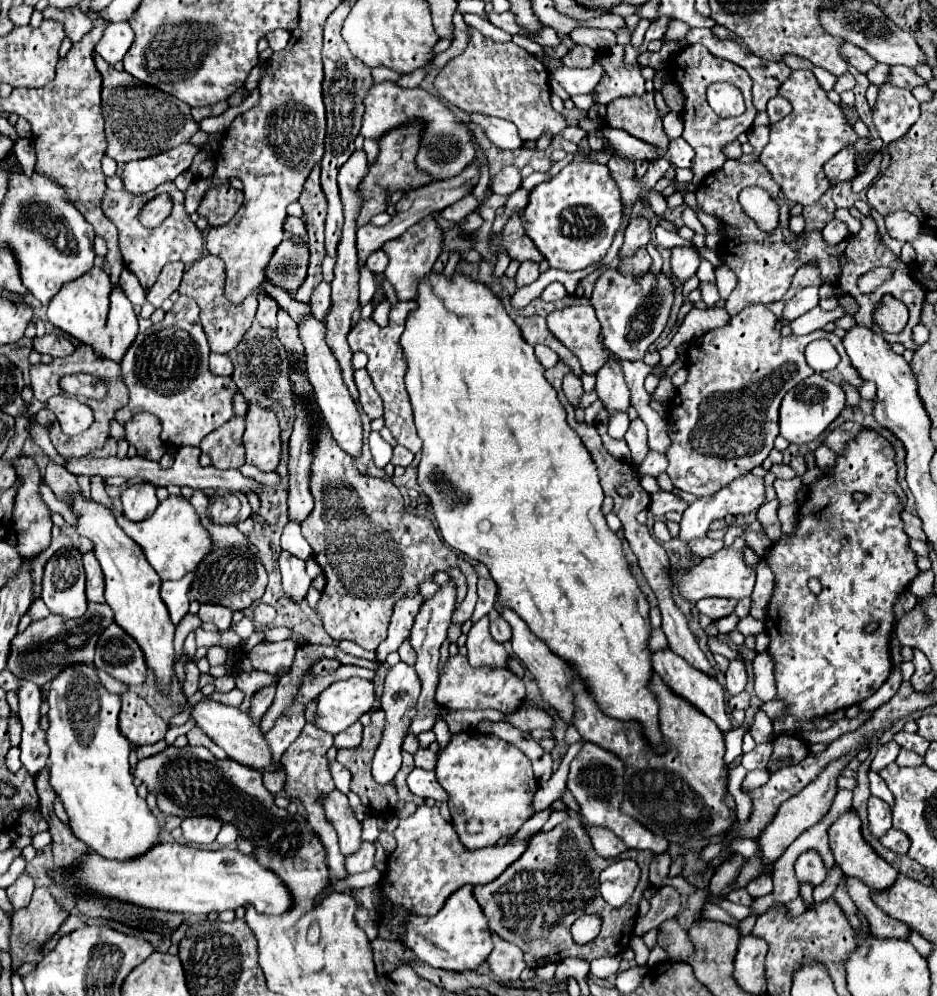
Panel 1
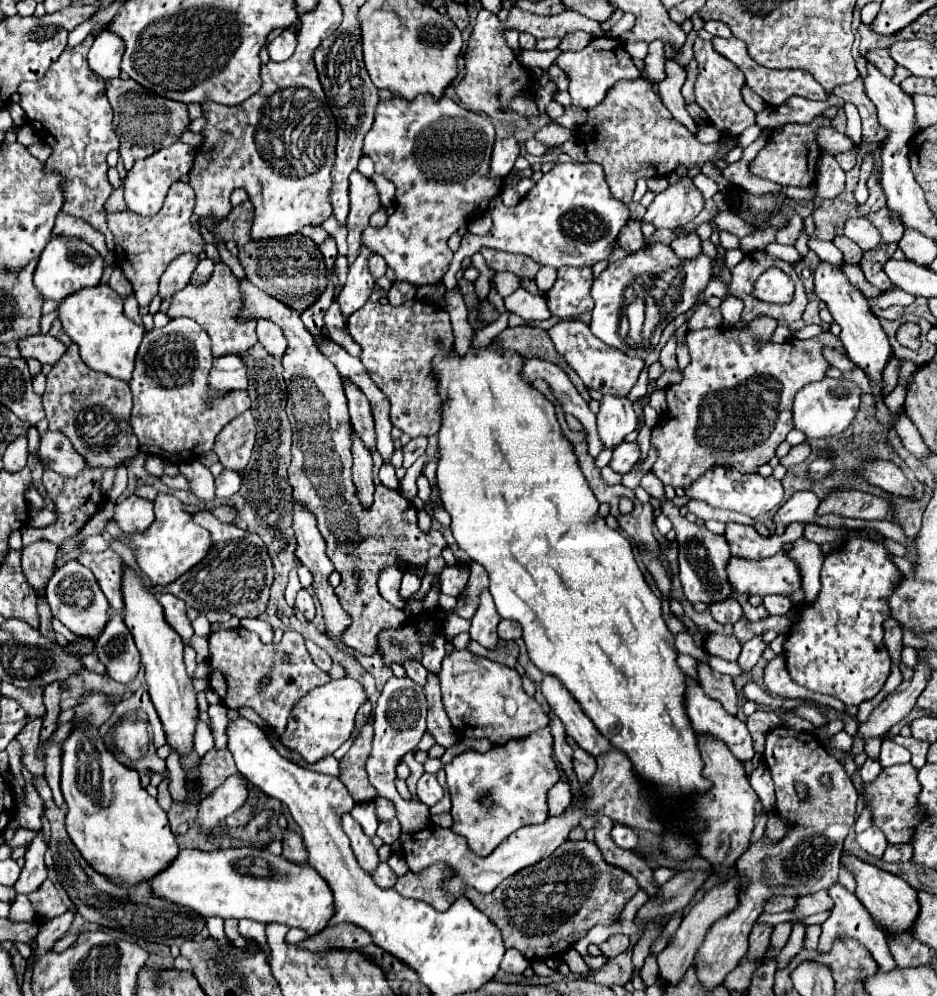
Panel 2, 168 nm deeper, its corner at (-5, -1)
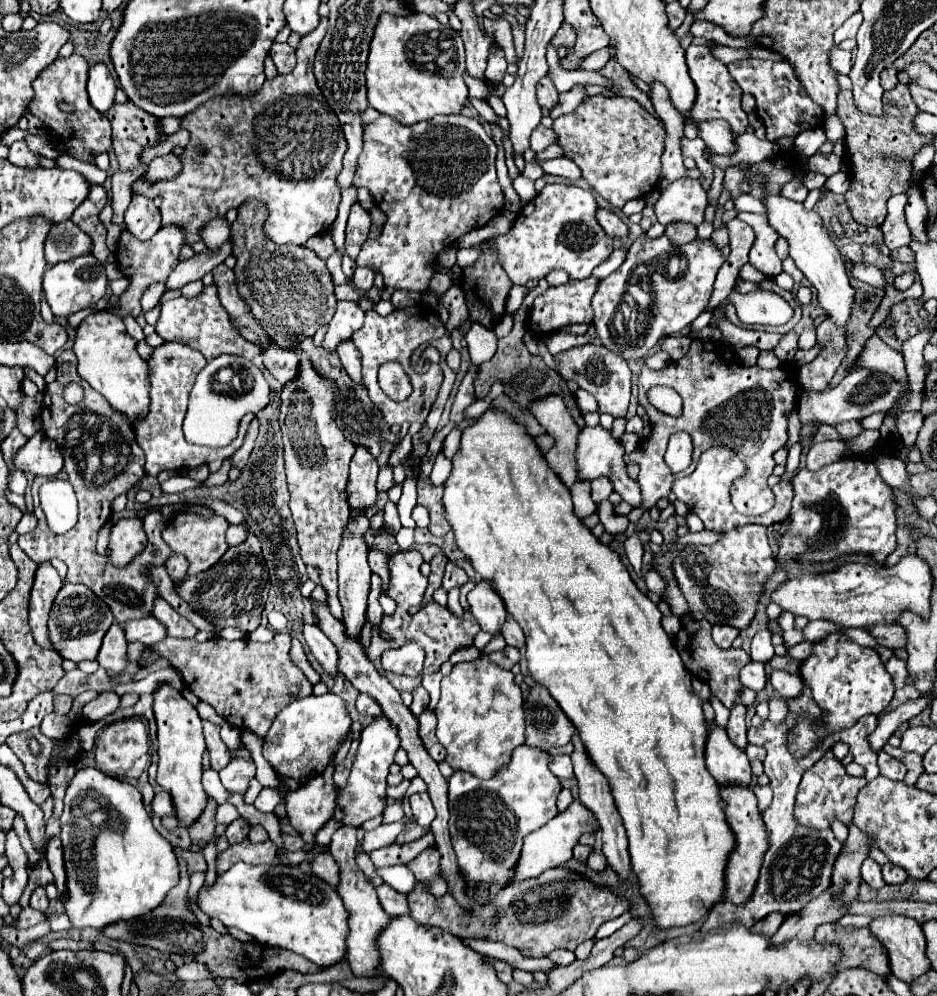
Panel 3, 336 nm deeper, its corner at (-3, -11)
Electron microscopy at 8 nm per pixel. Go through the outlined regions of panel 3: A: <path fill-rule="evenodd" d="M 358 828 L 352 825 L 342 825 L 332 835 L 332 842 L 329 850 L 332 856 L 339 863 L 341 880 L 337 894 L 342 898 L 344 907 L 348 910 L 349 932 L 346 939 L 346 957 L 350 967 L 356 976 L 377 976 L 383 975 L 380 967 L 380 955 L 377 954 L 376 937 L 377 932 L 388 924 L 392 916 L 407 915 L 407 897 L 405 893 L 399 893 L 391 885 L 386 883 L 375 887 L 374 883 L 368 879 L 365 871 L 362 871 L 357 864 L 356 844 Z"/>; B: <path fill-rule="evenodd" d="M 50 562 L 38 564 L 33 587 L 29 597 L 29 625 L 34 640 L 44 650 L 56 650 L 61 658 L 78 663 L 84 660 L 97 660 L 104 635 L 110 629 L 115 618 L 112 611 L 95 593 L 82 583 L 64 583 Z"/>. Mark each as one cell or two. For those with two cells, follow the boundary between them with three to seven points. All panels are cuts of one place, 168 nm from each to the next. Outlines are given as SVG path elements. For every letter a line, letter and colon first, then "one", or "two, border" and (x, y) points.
A: two, border (377, 888), (376, 896), (378, 902), (390, 917)
B: two, border (64, 583), (56, 592), (47, 621), (48, 633), (54, 648)

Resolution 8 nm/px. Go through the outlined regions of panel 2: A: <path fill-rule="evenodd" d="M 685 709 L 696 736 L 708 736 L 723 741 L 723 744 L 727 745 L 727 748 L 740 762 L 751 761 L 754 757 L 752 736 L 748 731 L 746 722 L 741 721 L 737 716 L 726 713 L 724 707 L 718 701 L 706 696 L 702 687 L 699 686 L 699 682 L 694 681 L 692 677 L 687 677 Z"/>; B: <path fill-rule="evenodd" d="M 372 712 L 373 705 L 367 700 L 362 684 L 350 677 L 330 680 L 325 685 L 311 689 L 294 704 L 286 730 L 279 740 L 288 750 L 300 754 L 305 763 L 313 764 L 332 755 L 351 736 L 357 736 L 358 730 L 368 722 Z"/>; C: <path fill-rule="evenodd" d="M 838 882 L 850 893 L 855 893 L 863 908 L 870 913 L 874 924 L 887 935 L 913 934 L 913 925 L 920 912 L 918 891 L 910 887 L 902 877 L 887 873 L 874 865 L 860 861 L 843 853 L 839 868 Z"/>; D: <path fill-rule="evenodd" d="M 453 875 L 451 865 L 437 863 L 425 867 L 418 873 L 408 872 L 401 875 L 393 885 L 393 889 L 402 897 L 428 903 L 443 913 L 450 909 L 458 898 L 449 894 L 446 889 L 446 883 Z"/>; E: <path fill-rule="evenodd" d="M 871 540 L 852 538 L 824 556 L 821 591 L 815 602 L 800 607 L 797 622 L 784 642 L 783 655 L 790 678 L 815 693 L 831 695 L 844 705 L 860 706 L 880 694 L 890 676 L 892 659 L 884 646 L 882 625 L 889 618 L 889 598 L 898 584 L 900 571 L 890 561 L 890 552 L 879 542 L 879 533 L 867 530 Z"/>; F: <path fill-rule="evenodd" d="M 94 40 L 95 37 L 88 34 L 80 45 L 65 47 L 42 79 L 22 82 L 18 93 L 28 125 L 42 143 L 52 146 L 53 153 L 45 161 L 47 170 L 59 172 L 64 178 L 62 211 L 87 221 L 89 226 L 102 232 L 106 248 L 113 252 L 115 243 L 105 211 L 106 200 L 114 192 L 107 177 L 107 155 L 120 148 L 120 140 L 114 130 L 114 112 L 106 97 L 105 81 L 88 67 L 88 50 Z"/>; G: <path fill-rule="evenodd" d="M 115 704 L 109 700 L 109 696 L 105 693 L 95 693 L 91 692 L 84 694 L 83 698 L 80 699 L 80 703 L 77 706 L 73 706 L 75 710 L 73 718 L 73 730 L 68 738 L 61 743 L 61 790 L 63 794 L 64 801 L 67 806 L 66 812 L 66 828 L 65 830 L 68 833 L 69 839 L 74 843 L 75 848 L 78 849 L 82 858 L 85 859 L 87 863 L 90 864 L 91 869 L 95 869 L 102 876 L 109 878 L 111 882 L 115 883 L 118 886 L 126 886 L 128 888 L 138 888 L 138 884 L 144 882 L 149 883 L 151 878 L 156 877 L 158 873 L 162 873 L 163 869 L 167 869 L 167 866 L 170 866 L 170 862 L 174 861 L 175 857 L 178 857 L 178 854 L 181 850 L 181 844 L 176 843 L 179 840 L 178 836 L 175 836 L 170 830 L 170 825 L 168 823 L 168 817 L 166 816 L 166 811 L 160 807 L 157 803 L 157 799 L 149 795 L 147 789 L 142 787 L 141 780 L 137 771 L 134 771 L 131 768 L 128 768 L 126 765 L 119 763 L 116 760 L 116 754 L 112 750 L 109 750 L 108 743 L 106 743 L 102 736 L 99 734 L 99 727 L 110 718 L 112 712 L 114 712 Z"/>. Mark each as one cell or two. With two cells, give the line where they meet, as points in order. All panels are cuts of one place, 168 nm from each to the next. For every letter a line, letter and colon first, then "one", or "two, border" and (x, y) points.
A: one
B: two, border (366, 699), (360, 705), (354, 717), (355, 728), (352, 731), (353, 735)
C: two, border (841, 864), (854, 877), (856, 883), (855, 892)
D: one
E: one
F: one
G: one

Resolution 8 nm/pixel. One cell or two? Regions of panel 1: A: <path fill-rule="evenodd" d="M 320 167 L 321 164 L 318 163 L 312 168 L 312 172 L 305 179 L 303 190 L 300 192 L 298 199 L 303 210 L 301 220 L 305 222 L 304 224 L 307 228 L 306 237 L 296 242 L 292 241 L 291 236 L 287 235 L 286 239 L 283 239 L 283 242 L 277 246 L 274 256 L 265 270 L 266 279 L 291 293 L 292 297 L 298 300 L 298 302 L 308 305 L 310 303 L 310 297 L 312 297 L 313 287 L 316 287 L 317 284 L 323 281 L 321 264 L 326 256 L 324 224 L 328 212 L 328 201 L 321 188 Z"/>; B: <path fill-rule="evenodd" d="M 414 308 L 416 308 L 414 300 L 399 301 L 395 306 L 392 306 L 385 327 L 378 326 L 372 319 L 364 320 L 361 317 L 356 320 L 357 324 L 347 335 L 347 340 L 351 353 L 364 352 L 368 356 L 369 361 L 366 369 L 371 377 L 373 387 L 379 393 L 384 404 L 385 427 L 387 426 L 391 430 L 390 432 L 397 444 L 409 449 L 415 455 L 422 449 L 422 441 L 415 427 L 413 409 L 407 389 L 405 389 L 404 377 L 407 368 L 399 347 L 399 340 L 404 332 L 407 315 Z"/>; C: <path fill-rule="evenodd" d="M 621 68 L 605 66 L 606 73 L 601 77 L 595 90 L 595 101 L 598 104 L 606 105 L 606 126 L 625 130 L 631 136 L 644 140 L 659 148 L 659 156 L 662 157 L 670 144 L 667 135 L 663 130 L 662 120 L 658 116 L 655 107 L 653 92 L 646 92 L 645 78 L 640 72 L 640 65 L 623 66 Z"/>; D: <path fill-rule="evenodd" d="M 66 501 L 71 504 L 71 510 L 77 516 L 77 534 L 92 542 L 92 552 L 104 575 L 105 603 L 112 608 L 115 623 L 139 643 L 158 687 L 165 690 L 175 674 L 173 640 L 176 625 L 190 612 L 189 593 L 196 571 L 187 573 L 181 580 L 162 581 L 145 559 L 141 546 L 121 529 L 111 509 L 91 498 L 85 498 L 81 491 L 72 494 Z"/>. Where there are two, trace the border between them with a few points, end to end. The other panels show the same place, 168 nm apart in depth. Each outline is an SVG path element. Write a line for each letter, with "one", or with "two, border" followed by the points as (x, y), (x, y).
A: two, border (307, 236), (309, 257), (306, 274), (296, 290), (291, 293)
B: one
C: two, border (646, 92), (640, 96), (617, 97), (605, 104)
D: two, border (162, 581), (159, 587), (159, 595), (166, 607), (169, 618), (175, 625)

